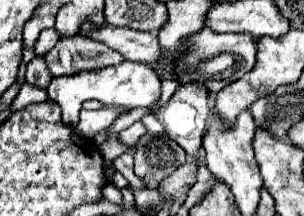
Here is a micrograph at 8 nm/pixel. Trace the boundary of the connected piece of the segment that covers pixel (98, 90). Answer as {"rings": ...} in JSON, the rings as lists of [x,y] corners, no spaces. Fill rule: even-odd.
{"rings":[[[123,60],[121,64],[103,68],[103,70],[89,70],[89,72],[65,76],[65,78],[53,78],[51,84],[47,86],[47,96],[61,106],[63,122],[75,128],[77,114],[85,100],[95,98],[105,106],[127,106],[127,108],[151,106],[161,96],[161,82],[151,66]]]}

